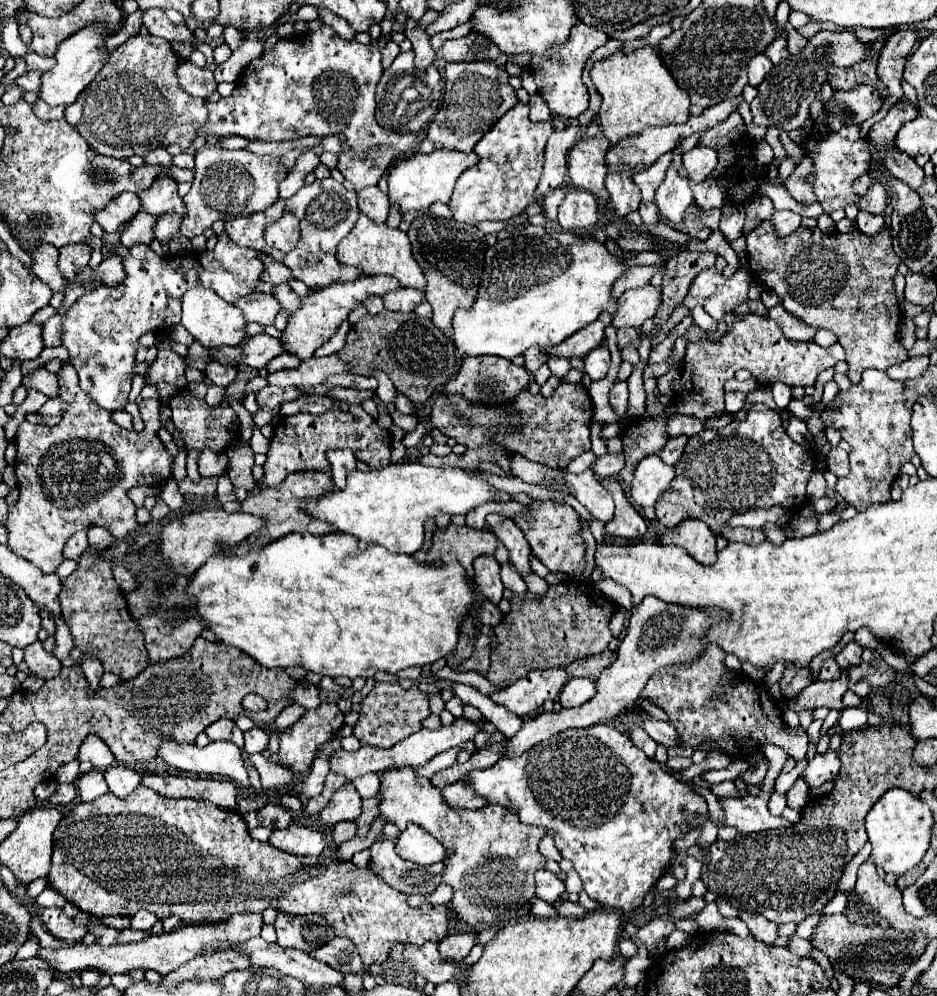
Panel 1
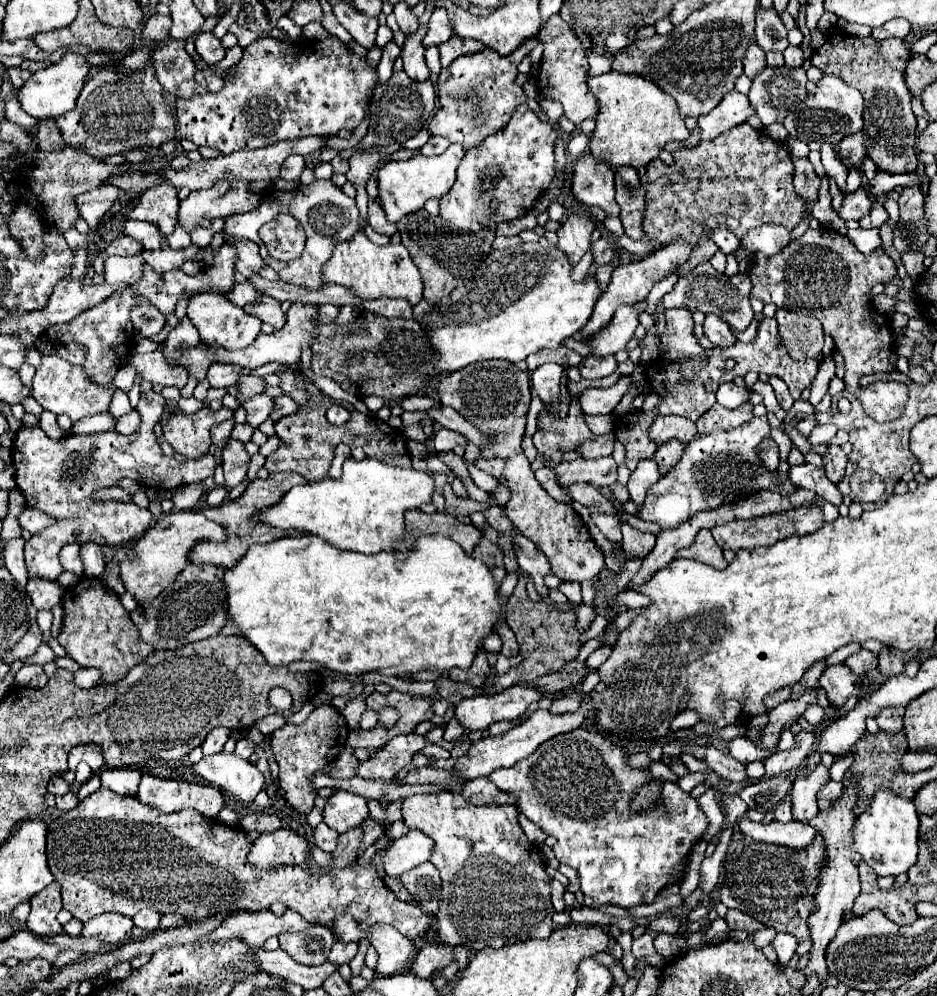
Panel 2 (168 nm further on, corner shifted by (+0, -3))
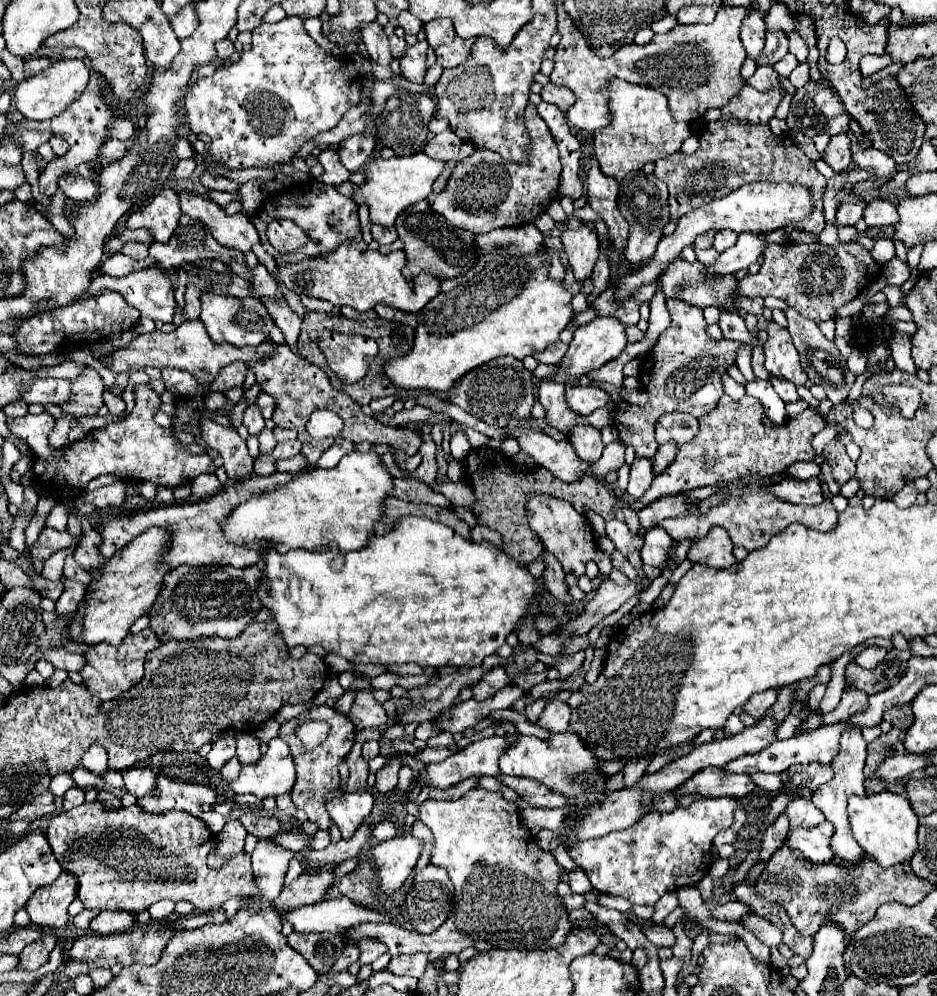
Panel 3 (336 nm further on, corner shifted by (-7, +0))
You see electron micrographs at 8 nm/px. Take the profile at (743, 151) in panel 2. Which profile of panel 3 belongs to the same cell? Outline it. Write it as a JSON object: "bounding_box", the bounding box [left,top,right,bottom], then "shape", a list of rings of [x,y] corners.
{"bounding_box":[654,117,826,233],"shape":[[[720,117],[716,123],[708,123],[700,135],[700,147],[692,155],[674,153],[656,161],[654,175],[668,185],[670,197],[670,217],[678,221],[682,215],[706,205],[708,201],[726,197],[730,191],[742,187],[752,181],[790,181],[802,183],[810,189],[816,199],[812,217],[796,223],[798,231],[822,233],[824,229],[824,211],[822,211],[822,195],[826,189],[826,179],[814,163],[806,157],[806,153],[788,137],[788,145],[782,137],[774,135],[768,125],[752,125],[746,121],[732,121],[732,117]]]}

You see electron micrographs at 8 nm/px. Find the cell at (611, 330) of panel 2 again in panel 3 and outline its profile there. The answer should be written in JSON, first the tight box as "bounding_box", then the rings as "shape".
{"bounding_box":[548,317,626,385],"shape":[[[596,317],[590,323],[576,327],[574,337],[570,341],[570,349],[566,351],[564,359],[558,363],[558,371],[548,375],[548,379],[560,381],[560,383],[566,385],[566,383],[572,383],[572,381],[580,379],[588,371],[600,369],[604,363],[616,359],[622,353],[622,349],[626,347],[624,331],[626,331],[626,327],[620,321],[616,321],[614,317]]]}

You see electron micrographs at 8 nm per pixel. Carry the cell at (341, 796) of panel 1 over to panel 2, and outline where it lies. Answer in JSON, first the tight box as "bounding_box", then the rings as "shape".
{"bounding_box":[323,790,369,834],"shape":[[[339,790],[335,792],[329,800],[327,806],[323,810],[323,818],[325,824],[333,830],[337,830],[339,834],[363,824],[363,820],[369,816],[367,810],[367,800],[347,792],[347,790]]]}

